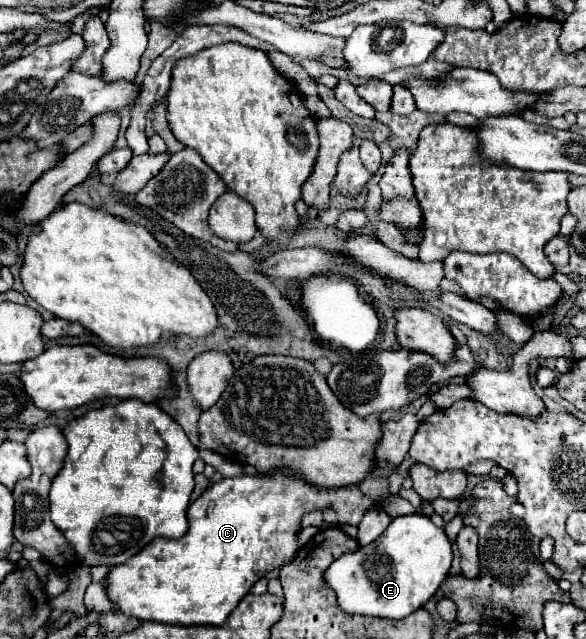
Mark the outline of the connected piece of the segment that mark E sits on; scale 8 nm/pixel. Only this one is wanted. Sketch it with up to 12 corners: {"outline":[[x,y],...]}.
{"outline":[[426,515],[392,519],[326,571],[348,613],[402,619],[448,577]]}

